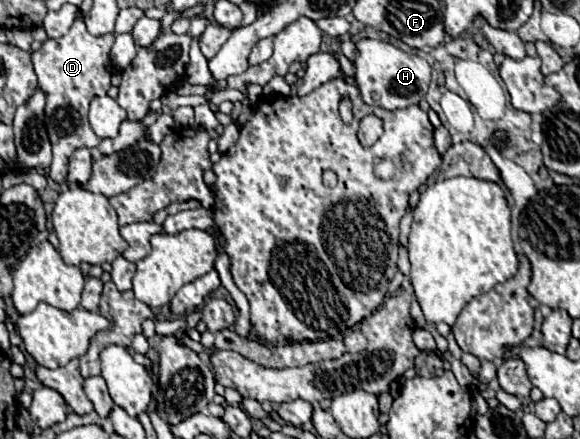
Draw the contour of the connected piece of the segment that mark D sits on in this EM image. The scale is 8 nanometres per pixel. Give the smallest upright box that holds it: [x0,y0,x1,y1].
[32,20,114,184]

